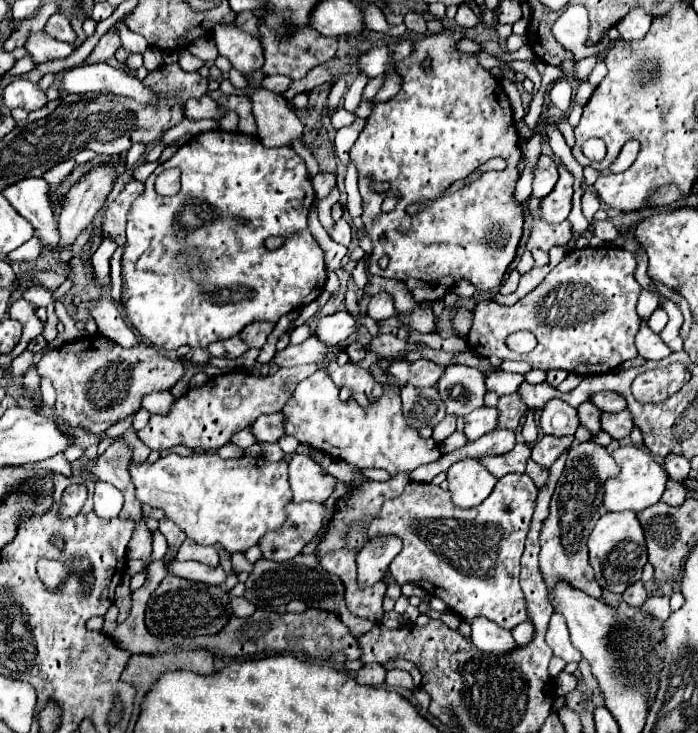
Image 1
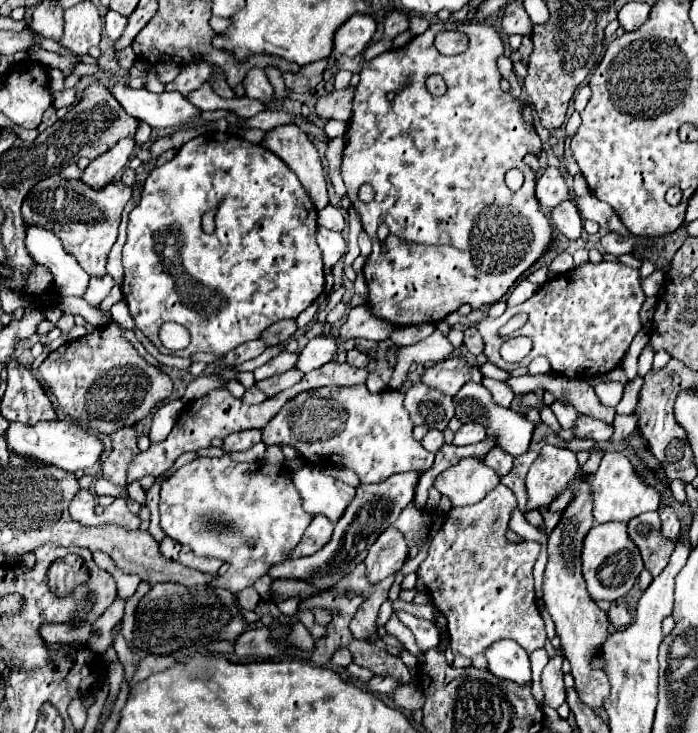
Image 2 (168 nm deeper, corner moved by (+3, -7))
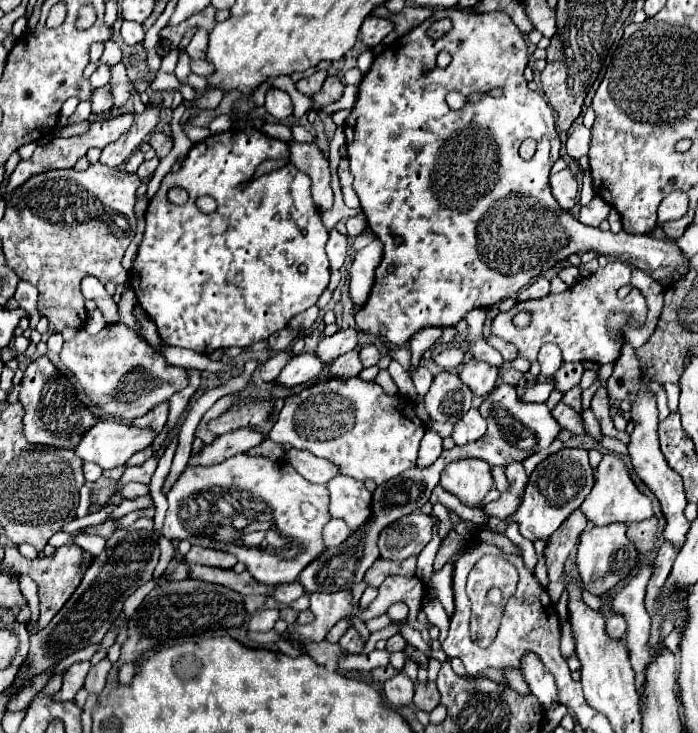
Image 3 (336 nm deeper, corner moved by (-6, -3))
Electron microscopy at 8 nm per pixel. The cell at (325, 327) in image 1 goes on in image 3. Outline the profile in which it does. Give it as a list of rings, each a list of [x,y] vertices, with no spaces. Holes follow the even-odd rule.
[[[304,352],[294,356],[278,376],[278,384],[292,388],[316,378],[324,370],[324,362],[314,352]]]

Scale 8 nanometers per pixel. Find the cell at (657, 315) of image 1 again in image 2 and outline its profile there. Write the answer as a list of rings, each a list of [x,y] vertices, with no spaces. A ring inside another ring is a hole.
[[[645,346],[645,348],[643,348],[643,352],[641,352],[641,356],[639,356],[639,376],[641,376],[641,378],[645,378],[647,372],[651,370],[653,354],[655,354],[655,352],[653,352],[651,346]]]

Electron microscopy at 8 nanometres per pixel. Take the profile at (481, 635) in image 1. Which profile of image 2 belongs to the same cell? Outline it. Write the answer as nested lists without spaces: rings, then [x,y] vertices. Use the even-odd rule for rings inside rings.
[[[499,640],[485,652],[489,660],[489,672],[503,680],[511,680],[519,686],[531,684],[529,654],[513,640]]]

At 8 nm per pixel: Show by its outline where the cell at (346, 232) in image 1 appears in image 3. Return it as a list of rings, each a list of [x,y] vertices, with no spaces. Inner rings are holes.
[[[336,228],[330,230],[330,240],[326,244],[326,254],[330,258],[330,268],[332,270],[340,270],[344,260],[346,260],[346,252],[348,252],[348,238],[344,234],[340,234]]]

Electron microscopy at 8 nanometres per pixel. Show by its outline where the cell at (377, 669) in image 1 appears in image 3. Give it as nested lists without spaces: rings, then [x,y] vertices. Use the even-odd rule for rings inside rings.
[[[398,672],[396,676],[392,676],[384,682],[384,694],[390,704],[408,706],[408,704],[412,704],[412,698],[414,698],[414,684],[406,674]]]

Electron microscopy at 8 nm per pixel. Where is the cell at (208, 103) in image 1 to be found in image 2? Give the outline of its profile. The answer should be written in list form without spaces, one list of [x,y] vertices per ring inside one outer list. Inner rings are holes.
[[[119,82],[111,90],[129,116],[145,120],[151,128],[183,128],[199,122],[201,112],[179,92],[153,94],[147,88],[133,90]]]

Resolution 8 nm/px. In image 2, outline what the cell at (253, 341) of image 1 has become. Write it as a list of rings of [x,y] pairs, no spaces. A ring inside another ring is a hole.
[[[279,320],[277,324],[271,324],[263,334],[261,340],[267,346],[275,346],[275,344],[287,344],[289,338],[293,338],[297,332],[297,322],[295,320]]]

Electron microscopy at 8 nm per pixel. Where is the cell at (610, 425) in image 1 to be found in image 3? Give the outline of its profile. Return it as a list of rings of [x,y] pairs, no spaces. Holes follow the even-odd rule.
[[[560,402],[560,404],[552,410],[552,416],[558,420],[558,424],[560,424],[564,430],[572,432],[574,436],[584,436],[584,434],[588,434],[588,432],[586,432],[586,426],[584,426],[584,420],[582,420],[582,414],[576,412],[574,408],[570,408],[570,406],[566,406],[566,404]]]

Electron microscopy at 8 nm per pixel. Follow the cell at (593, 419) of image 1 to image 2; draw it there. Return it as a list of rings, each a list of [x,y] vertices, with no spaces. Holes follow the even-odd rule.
[[[557,400],[557,402],[551,406],[551,410],[555,412],[555,416],[557,416],[557,420],[559,420],[559,424],[561,424],[563,428],[571,428],[573,422],[575,422],[575,418],[579,416],[579,412],[577,412],[571,404],[565,404],[565,402],[561,402],[561,400]]]

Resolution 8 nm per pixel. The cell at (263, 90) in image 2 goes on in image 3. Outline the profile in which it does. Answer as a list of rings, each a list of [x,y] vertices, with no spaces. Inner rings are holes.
[[[270,88],[266,92],[266,104],[264,104],[264,108],[274,118],[284,120],[284,118],[288,118],[292,114],[292,100],[290,100],[290,96],[284,90]]]

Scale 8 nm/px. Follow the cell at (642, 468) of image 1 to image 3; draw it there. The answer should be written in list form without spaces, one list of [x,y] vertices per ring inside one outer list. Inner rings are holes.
[[[612,452],[604,454],[602,462],[598,464],[596,484],[594,484],[592,492],[586,496],[586,500],[582,502],[582,512],[596,526],[604,526],[604,524],[612,524],[612,522],[630,524],[630,522],[640,522],[640,520],[654,516],[652,500],[638,490],[638,486],[630,478],[630,472],[628,472],[628,466],[624,464],[624,460]]]

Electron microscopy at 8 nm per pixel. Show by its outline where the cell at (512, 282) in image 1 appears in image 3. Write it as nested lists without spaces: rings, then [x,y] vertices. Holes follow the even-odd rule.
[[[476,308],[476,310],[470,310],[470,312],[466,314],[466,322],[468,322],[466,350],[472,352],[472,356],[477,360],[501,367],[504,359],[495,348],[487,344],[486,339],[482,335],[482,326],[484,326],[486,320],[484,320],[484,312],[482,312],[482,316],[480,316],[480,310],[486,310],[486,318],[488,318],[488,308]]]

